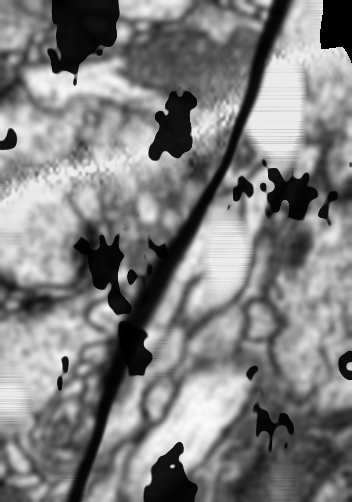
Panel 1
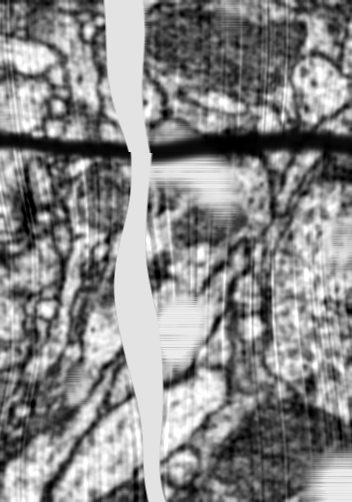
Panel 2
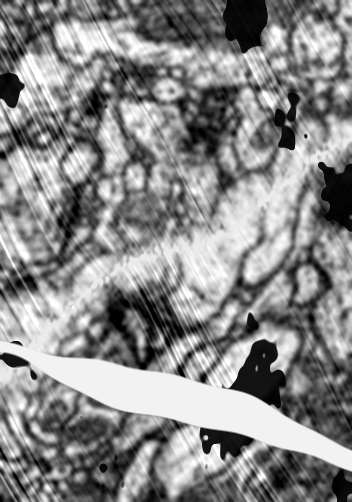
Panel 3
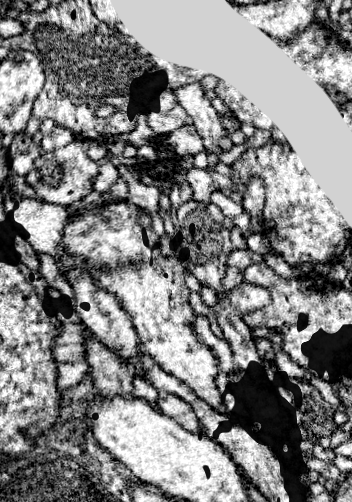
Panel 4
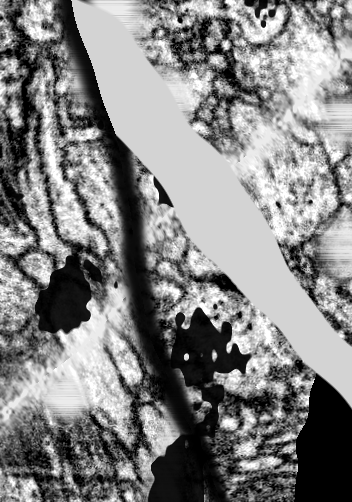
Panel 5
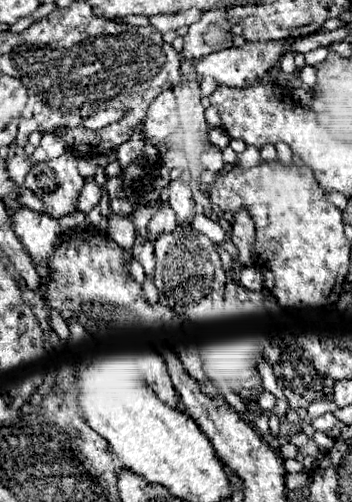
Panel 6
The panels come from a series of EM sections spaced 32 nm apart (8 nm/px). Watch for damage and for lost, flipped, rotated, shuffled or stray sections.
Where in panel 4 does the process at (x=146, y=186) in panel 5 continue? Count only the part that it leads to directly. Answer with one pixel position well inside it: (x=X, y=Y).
(x=201, y=184)

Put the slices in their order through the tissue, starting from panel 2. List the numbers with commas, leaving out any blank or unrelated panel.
2, 6, 4, 1, 3, 5

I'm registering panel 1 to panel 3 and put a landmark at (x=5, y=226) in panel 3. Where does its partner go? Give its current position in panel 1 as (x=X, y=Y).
(x=17, y=250)

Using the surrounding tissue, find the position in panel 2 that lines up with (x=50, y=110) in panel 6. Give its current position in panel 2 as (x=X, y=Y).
(x=270, y=90)

